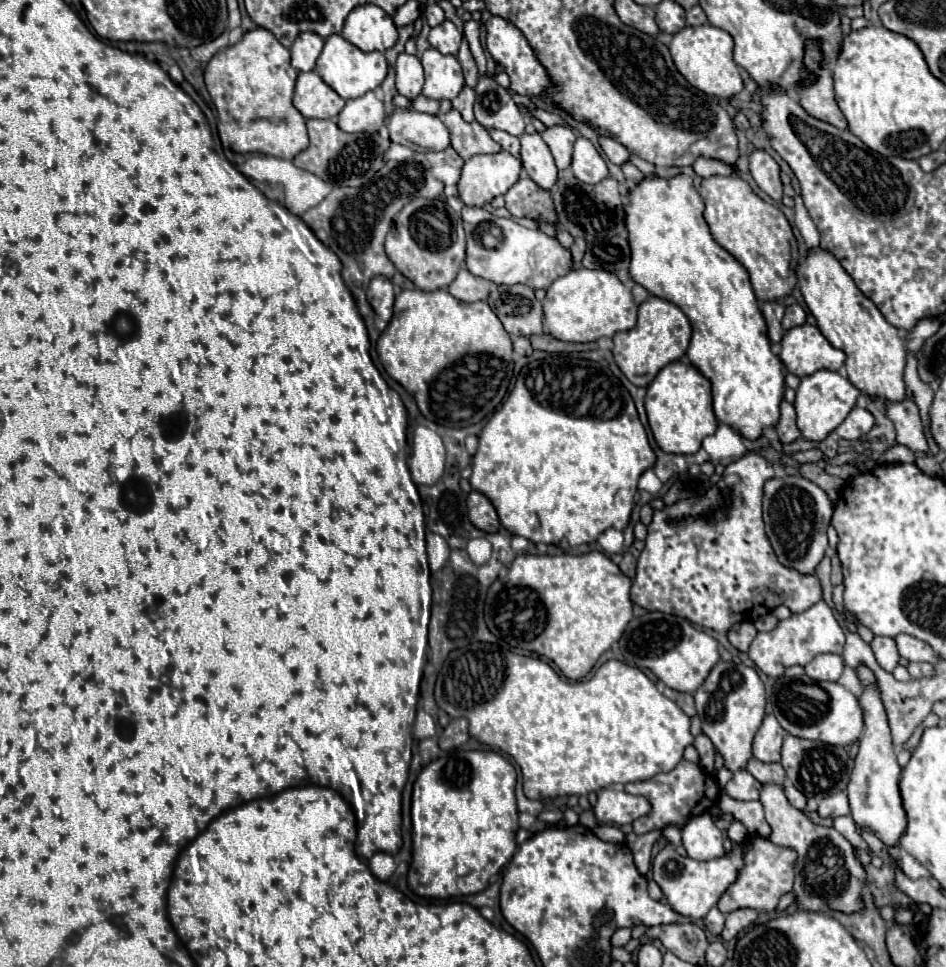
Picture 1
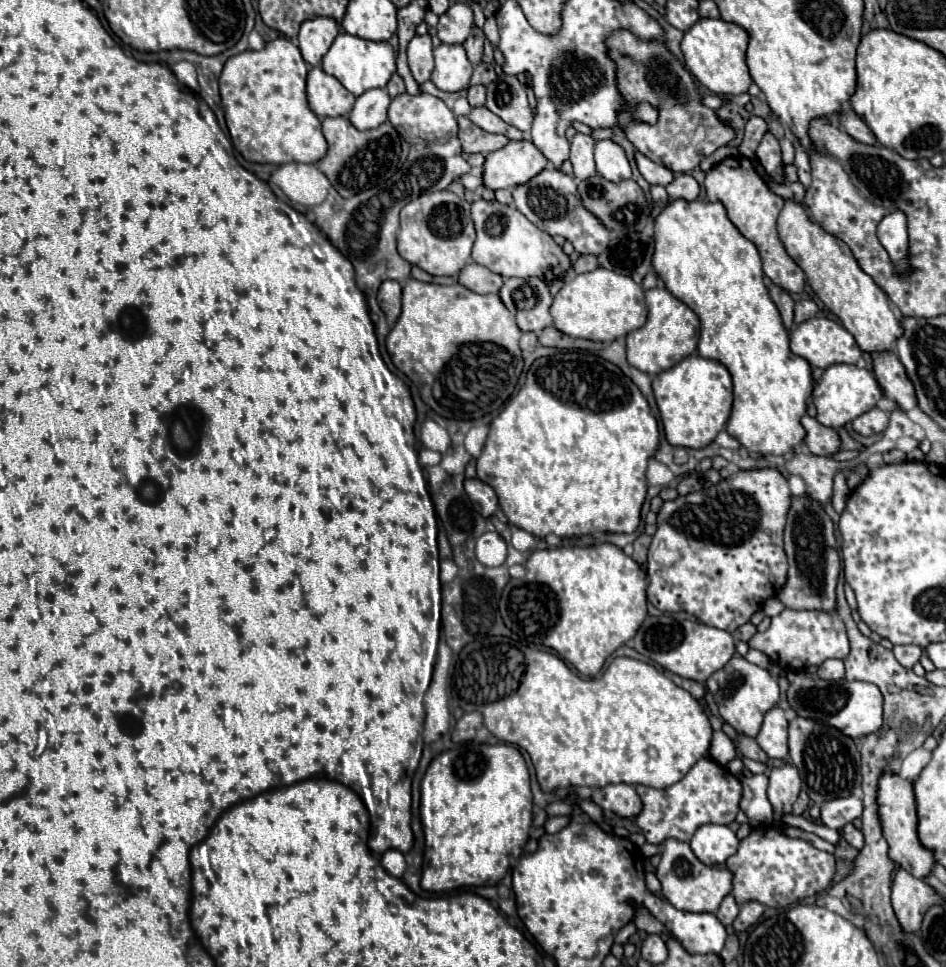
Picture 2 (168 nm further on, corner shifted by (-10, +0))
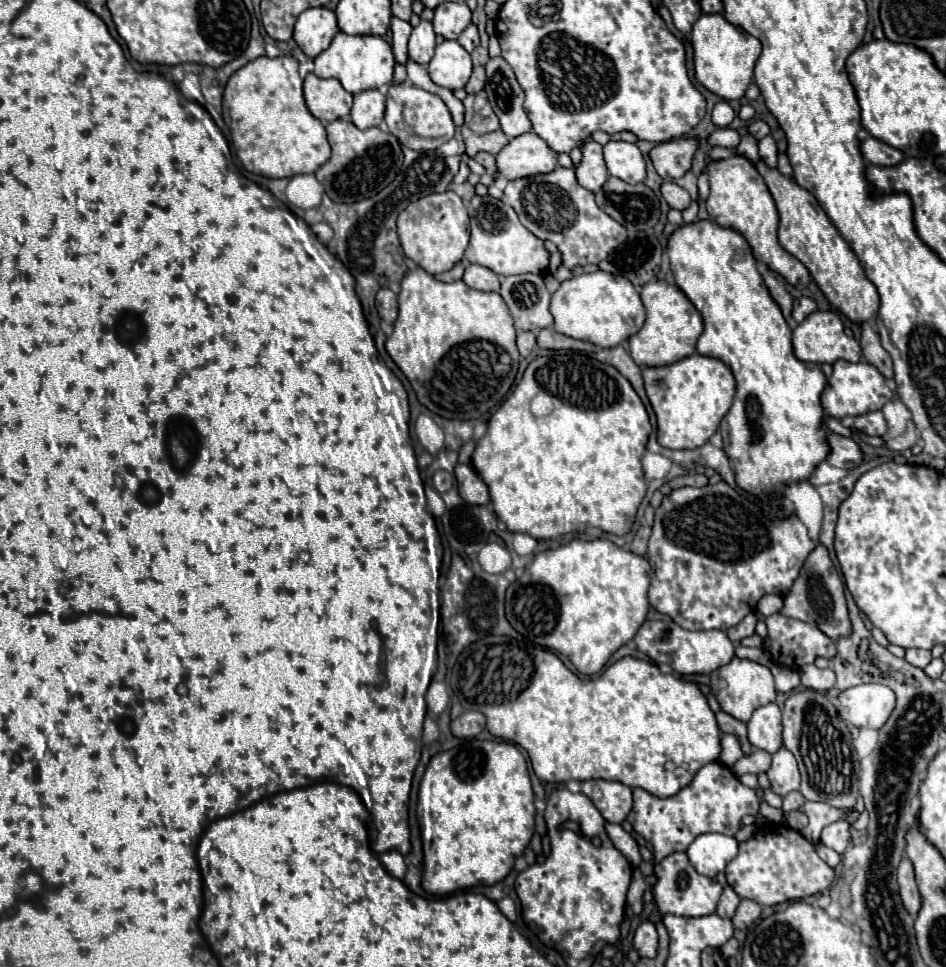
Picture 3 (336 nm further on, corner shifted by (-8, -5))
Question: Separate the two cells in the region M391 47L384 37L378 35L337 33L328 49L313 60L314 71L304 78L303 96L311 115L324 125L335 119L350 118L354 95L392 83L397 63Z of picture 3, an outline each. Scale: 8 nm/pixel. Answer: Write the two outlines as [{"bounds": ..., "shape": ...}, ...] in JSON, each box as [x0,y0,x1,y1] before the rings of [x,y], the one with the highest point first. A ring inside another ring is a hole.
[{"bounds":[314,33,396,95],"shape":[[[337,33],[328,49],[315,57],[314,75],[323,79],[338,79],[347,93],[356,95],[361,91],[379,89],[392,83],[396,61],[392,46],[384,37],[378,35],[347,35]]]},{"bounds":[303,73,354,124],"shape":[[[314,73],[304,78],[303,96],[311,115],[325,124],[350,118],[354,96],[347,93],[338,79],[323,79]]]}]

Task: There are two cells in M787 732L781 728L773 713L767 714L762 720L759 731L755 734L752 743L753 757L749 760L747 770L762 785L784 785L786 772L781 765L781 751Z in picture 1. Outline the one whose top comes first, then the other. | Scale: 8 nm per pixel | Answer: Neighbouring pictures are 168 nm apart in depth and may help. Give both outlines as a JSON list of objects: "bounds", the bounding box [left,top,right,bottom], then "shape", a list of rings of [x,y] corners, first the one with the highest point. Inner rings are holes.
[{"bounds":[752,713,787,763],"shape":[[[773,713],[762,720],[752,743],[753,757],[765,763],[780,763],[783,741],[787,732],[781,728]]]},{"bounds":[747,757,786,785],"shape":[[[751,757],[747,765],[747,770],[754,778],[757,778],[762,785],[777,784],[784,785],[786,782],[786,772],[781,763],[760,762],[757,758]]]}]

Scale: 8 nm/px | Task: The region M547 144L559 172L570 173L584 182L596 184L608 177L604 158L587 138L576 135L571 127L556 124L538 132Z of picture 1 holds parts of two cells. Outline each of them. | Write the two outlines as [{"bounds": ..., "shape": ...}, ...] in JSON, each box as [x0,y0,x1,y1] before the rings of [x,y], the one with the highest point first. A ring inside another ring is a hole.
[{"bounds":[538,124,576,172],"shape":[[[556,124],[548,126],[543,132],[538,132],[540,138],[547,144],[559,172],[567,172],[570,169],[576,133],[567,125]]]},{"bounds":[569,137,608,184],"shape":[[[576,137],[569,172],[584,184],[596,184],[608,177],[605,160],[595,148],[587,138]]]}]

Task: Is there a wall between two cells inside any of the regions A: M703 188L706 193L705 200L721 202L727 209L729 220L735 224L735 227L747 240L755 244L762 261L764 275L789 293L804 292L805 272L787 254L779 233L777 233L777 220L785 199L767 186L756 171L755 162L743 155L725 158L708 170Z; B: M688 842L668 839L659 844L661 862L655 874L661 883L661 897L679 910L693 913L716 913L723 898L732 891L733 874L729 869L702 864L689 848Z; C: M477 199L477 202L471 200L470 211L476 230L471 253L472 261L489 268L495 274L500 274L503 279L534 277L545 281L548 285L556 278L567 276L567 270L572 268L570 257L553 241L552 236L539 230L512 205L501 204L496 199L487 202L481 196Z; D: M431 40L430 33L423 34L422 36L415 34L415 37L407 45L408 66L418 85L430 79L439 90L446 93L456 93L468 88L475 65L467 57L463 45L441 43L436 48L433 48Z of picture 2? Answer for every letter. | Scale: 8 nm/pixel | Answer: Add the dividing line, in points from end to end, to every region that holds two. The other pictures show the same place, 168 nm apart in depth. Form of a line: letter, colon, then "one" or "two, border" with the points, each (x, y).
A: one
B: one
C: one
D: two, border (434, 48), (433, 68), (430, 78)

